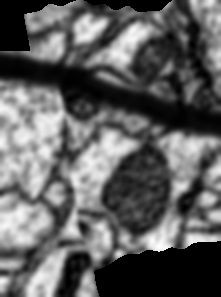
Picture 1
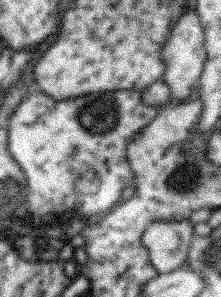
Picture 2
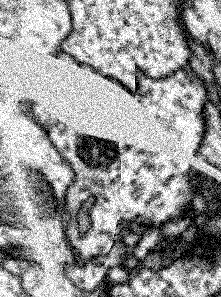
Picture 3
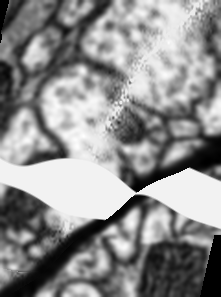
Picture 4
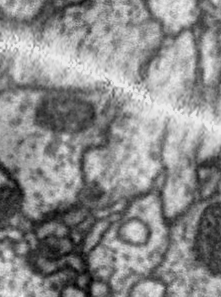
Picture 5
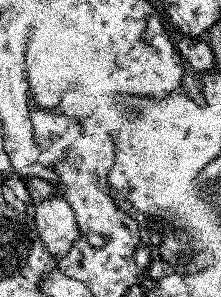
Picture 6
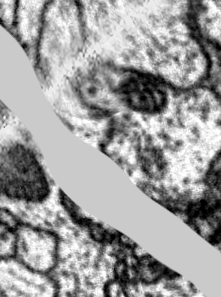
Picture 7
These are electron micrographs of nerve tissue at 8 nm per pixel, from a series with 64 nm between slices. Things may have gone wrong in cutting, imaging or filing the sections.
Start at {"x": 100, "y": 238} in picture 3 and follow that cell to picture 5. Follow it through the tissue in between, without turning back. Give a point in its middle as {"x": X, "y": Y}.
{"x": 38, "y": 138}

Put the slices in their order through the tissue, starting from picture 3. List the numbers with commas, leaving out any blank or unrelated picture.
3, 1, 7, 2, 6, 4, 5

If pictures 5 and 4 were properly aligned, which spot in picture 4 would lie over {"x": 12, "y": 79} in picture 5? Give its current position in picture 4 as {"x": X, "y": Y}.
{"x": 79, "y": 47}

